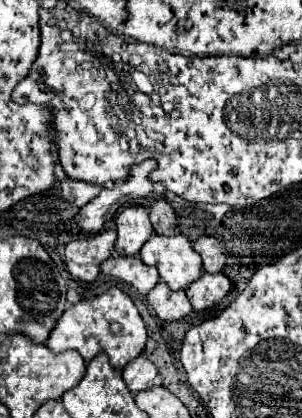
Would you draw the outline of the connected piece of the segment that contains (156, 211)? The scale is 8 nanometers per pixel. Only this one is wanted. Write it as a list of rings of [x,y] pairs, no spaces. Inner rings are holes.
[[[163,198],[151,204],[149,218],[153,222],[155,234],[161,234],[161,236],[175,236],[175,234],[179,234],[175,212],[173,212],[173,208]]]

